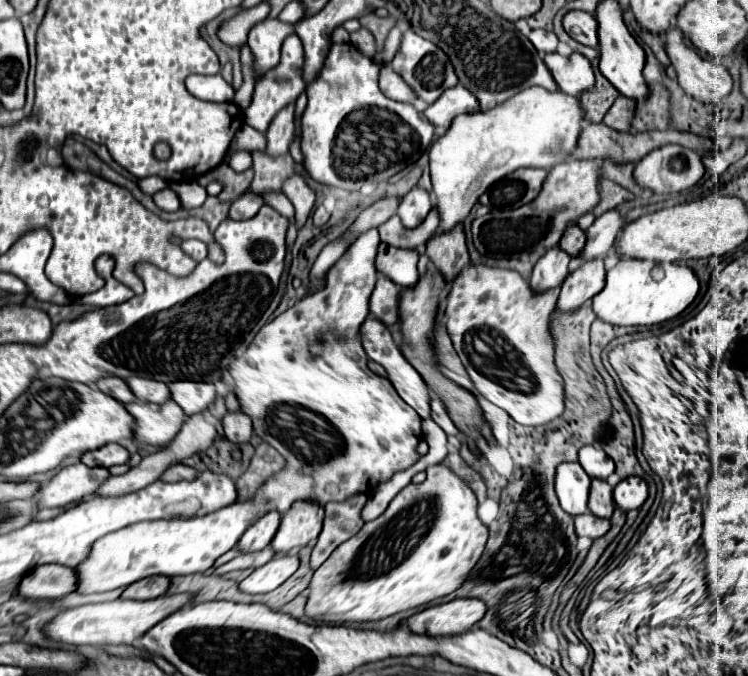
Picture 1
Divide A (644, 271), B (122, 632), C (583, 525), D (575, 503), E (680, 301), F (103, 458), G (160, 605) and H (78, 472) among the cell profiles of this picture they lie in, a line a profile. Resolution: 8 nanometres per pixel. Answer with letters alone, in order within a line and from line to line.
A E
B G
C
D
F
H

